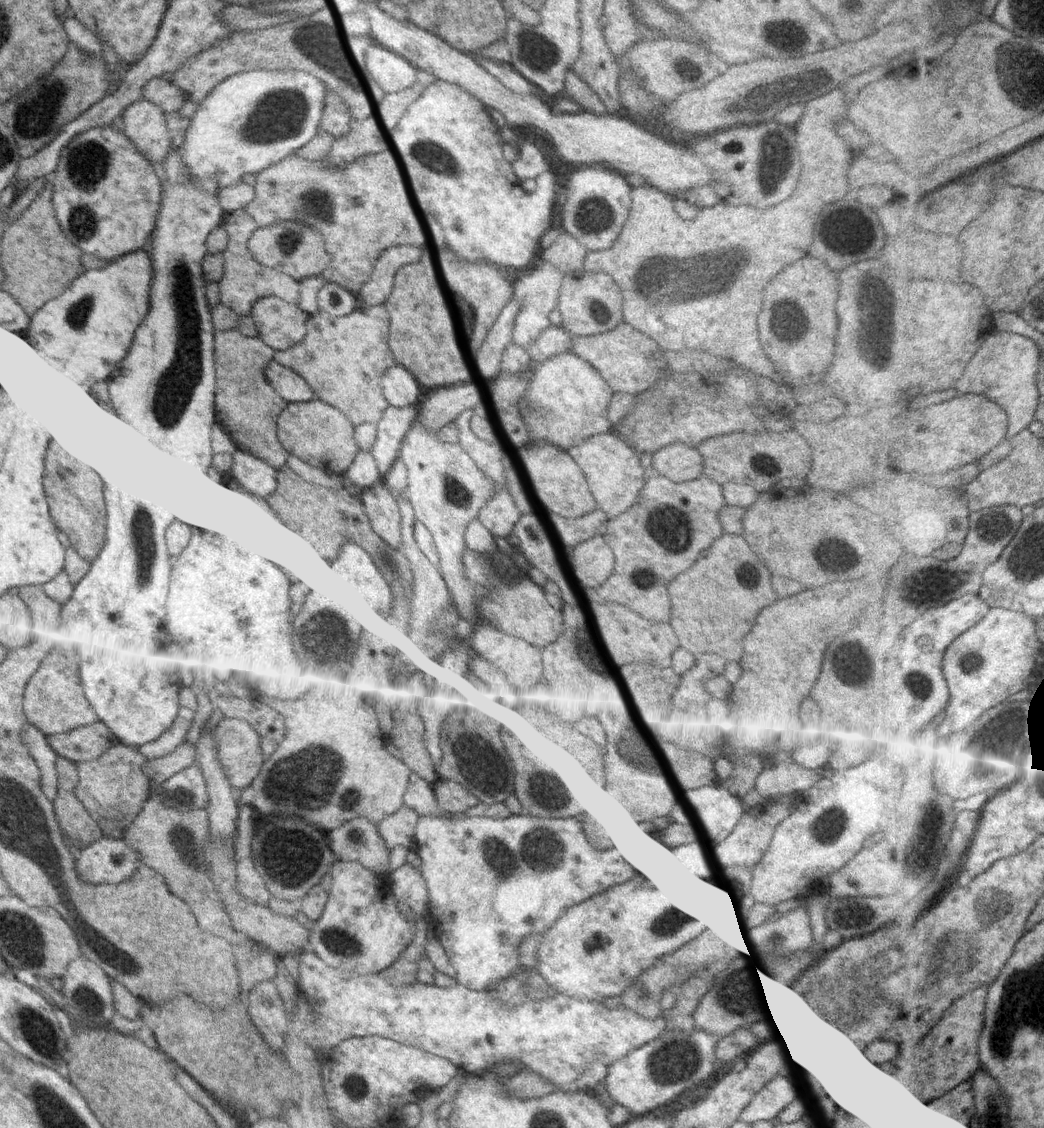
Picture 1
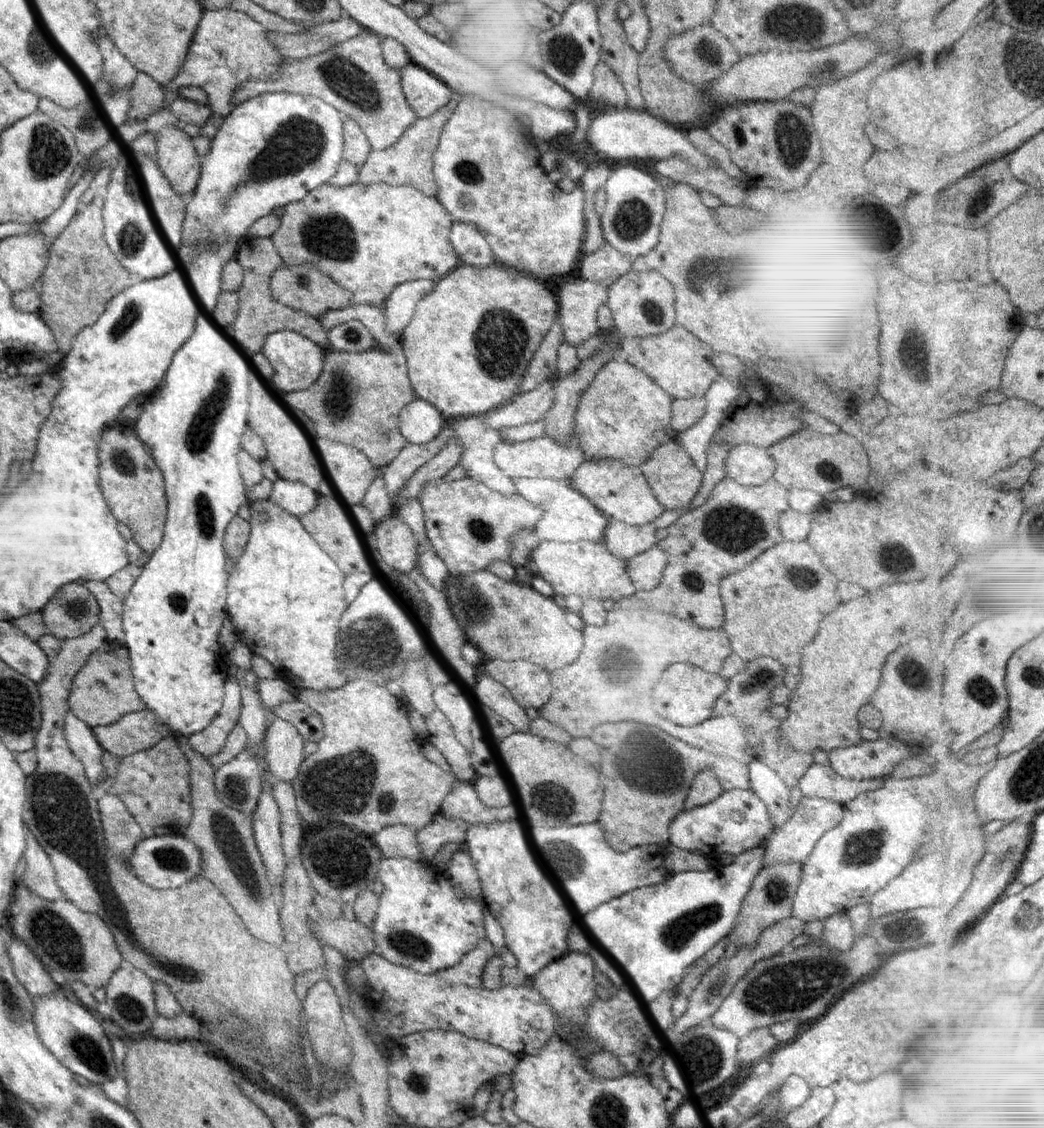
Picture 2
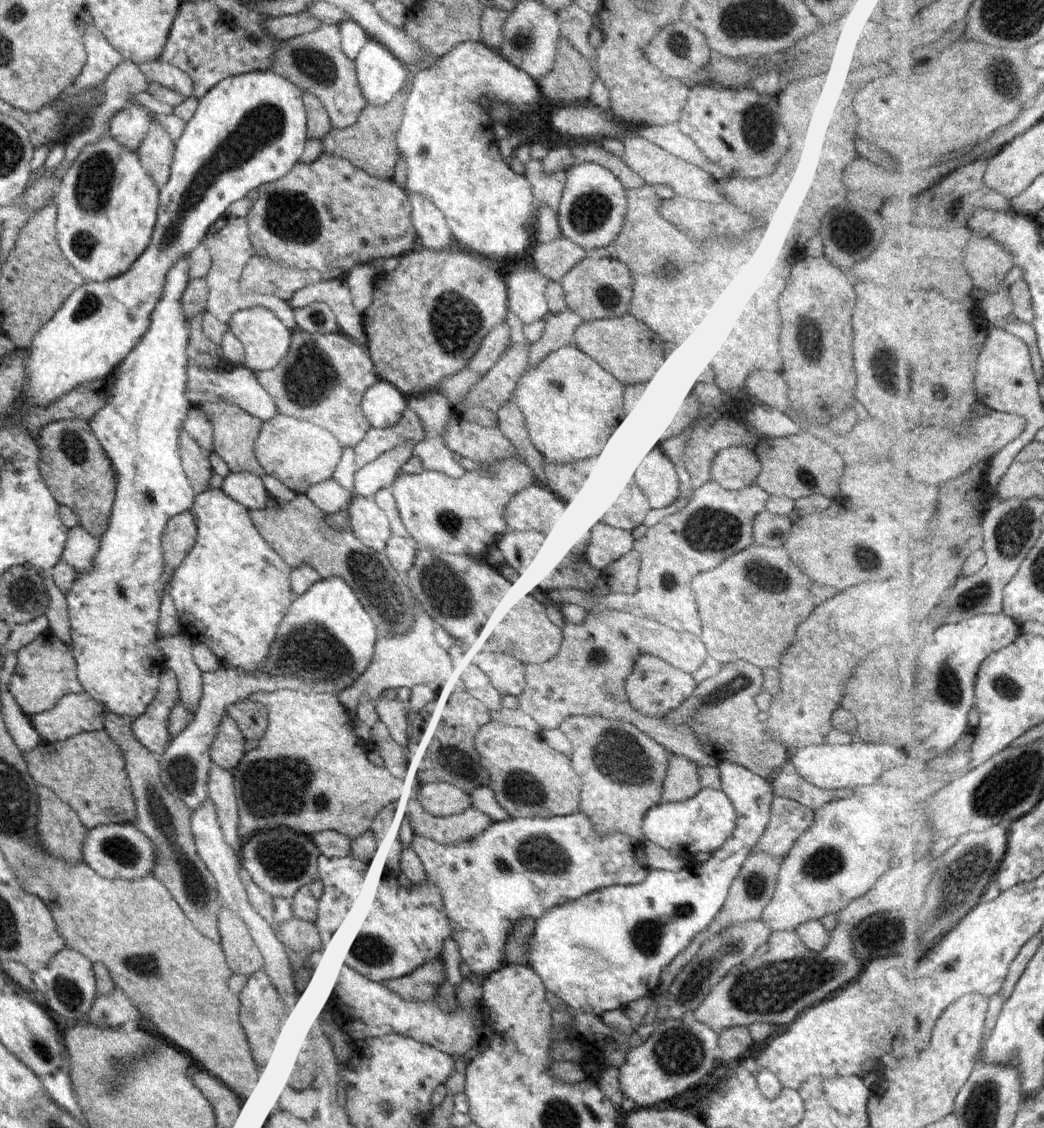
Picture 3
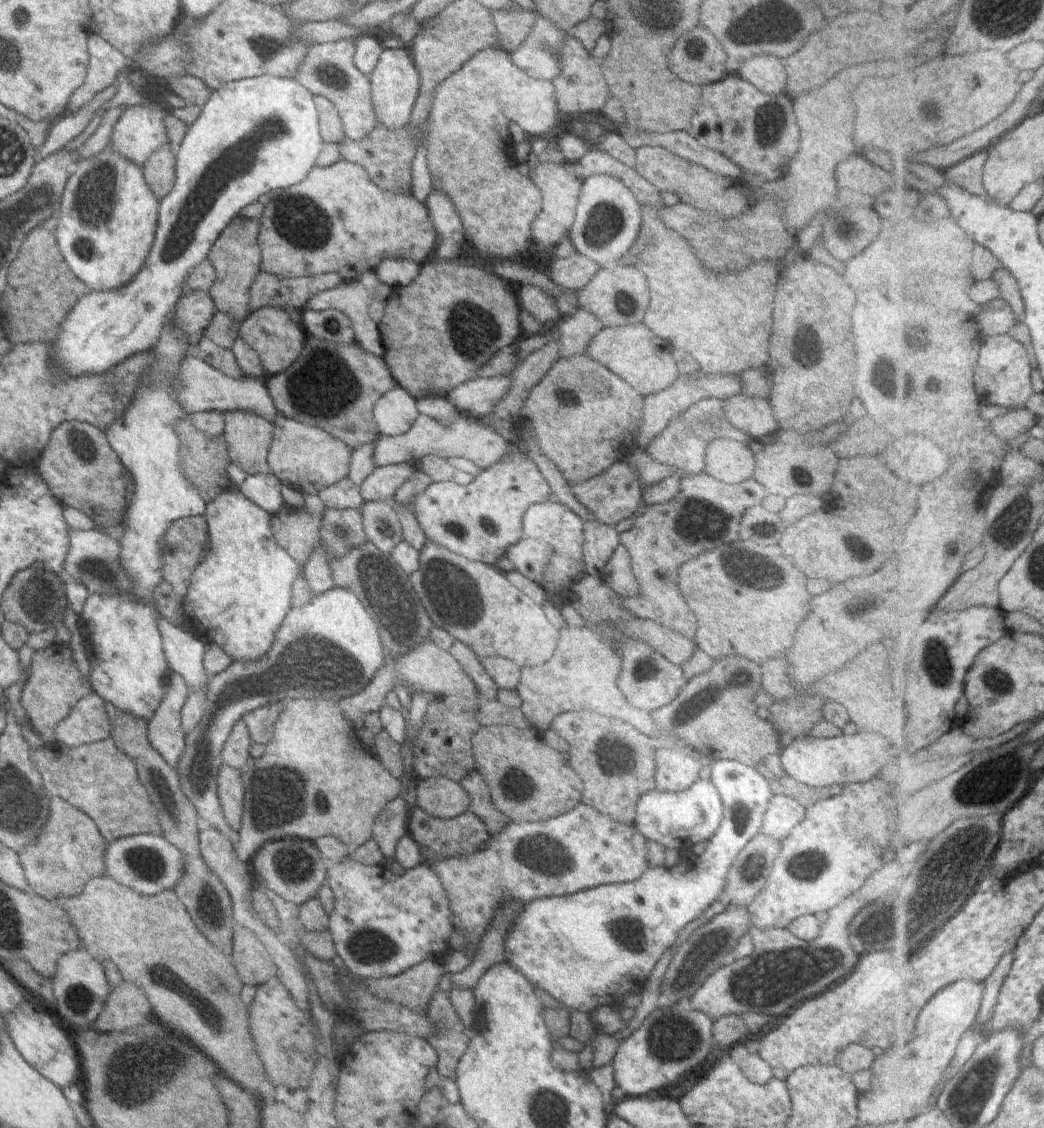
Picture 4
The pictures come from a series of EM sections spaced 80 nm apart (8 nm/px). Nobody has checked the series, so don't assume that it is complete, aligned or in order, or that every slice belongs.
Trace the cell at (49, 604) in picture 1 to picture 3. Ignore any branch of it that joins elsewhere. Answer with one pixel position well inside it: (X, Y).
(58, 615)

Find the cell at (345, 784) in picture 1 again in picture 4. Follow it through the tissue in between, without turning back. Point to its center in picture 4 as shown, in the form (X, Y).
(316, 780)

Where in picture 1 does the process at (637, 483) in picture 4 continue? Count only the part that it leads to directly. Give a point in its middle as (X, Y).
(549, 474)

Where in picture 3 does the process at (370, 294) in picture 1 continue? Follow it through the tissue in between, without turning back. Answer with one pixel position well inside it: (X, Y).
(361, 279)

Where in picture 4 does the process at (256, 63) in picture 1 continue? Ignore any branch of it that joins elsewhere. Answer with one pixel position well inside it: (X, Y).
(329, 70)

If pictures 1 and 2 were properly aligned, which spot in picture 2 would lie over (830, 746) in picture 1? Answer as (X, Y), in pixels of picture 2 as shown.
(876, 759)

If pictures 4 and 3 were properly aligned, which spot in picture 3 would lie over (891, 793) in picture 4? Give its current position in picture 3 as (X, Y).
(902, 799)

